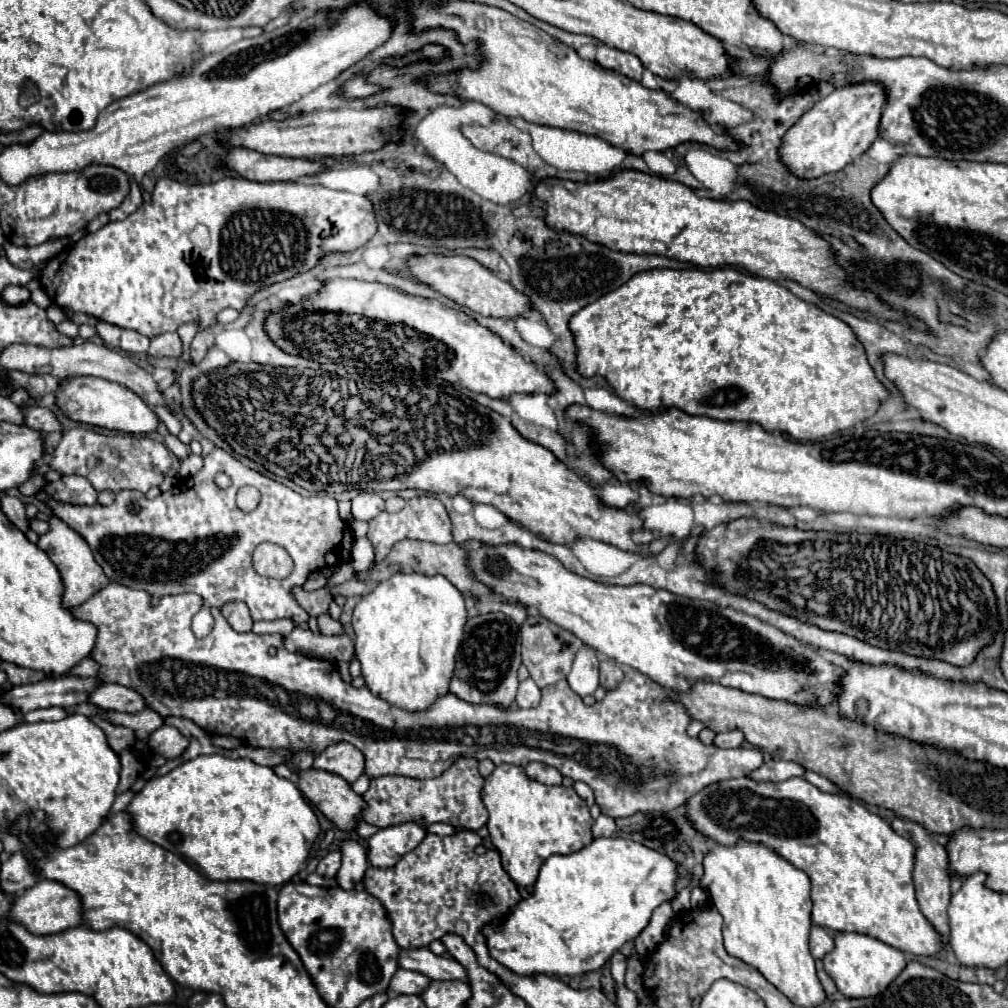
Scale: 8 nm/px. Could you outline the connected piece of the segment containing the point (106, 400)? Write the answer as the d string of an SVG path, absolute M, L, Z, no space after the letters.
M71 377L61 383L61 389L57 391L57 405L59 409L73 421L105 427L111 431L123 431L123 433L153 433L159 427L159 417L155 411L131 389L111 383L107 379L99 377Z

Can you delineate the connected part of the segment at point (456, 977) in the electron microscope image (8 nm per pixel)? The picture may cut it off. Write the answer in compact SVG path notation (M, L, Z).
M421 947L419 951L403 951L399 953L399 965L403 969L425 973L431 979L437 981L463 981L469 983L465 967L451 959L451 957L439 957L433 955L427 947Z

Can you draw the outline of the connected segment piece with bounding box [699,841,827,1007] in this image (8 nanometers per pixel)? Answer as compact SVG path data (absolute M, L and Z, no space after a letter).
M739 841L735 847L717 845L703 859L705 875L701 887L709 889L711 901L717 911L723 915L723 941L725 951L741 959L743 963L755 967L771 985L775 985L793 1005L797 1007L819 1007L827 999L821 981L817 979L815 959L809 951L809 931L811 931L811 895L809 895L809 877L787 863L783 857L775 855L771 849L759 843Z

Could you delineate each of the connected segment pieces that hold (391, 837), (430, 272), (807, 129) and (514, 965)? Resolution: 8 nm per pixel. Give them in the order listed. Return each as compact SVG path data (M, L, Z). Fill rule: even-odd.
M415 823L381 829L365 841L367 859L377 869L391 869L401 861L403 855L413 851L423 841L425 833L425 827Z
M439 255L413 257L409 261L409 271L419 283L429 285L431 289L439 291L441 295L453 299L455 303L467 305L471 311L481 313L481 315L517 319L525 311L533 309L533 303L525 293L517 291L511 283L501 281L493 271L489 271L481 263L467 259L467 257L439 257Z
M849 83L833 89L819 103L809 109L799 123L795 123L783 137L779 155L783 163L799 177L821 177L825 173L841 171L845 165L863 155L879 137L879 123L887 103L887 89L881 83Z
M609 837L593 839L591 845L569 855L551 855L537 877L537 887L533 885L531 895L521 899L507 917L499 923L487 923L481 933L485 935L489 955L515 975L583 975L587 971L601 969L605 961L621 949L625 941L635 939L649 923L651 911L665 899L675 897L673 883L675 863L653 849L647 849L635 841Z

